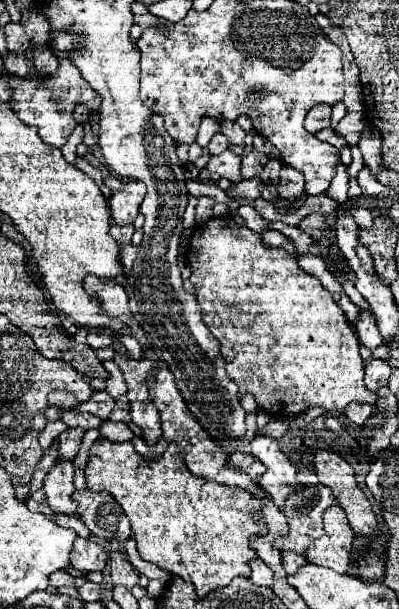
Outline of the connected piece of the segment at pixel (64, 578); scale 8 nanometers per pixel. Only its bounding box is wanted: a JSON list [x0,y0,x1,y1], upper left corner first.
[50,570,74,588]

